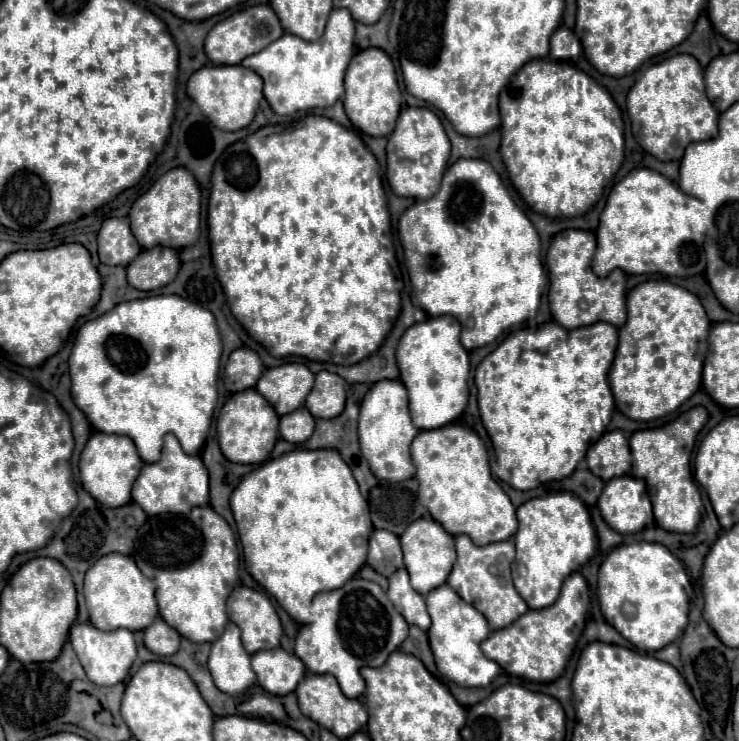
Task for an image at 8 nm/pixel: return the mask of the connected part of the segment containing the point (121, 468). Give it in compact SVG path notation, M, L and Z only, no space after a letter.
M100 431L92 433L78 463L83 488L98 503L106 507L122 507L130 501L130 489L140 473L140 467L142 467L142 459L138 457L136 445L130 437L116 433L100 433Z

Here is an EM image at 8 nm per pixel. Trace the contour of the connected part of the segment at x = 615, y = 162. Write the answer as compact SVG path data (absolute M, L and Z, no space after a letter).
M528 61L500 93L502 145L506 171L522 199L538 213L550 217L584 215L602 195L608 179L616 175L624 159L622 113L610 93L578 67L566 61Z

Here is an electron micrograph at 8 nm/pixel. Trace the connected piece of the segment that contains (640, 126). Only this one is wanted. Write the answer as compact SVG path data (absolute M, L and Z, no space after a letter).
M674 55L650 65L628 91L626 107L636 141L660 161L680 161L688 143L716 137L718 111L706 97L702 67L692 55Z

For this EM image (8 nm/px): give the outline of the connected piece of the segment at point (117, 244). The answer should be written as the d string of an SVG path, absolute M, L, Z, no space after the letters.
M128 217L106 219L98 231L98 255L106 265L128 265L142 247L134 239Z

